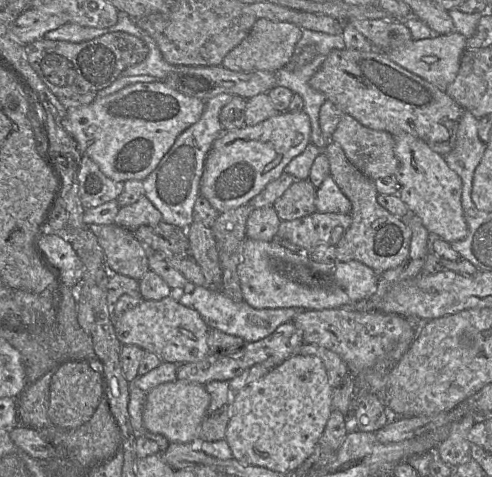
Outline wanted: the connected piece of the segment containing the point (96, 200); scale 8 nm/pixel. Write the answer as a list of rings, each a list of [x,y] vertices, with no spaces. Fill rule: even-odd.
[[[83,155],[78,171],[79,197],[85,209],[116,200],[122,193],[124,182],[107,177],[97,163]]]

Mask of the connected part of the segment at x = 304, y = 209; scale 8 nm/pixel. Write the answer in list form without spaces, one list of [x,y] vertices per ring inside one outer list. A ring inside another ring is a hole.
[[[309,179],[296,180],[272,206],[281,220],[309,215],[316,211],[316,189]]]

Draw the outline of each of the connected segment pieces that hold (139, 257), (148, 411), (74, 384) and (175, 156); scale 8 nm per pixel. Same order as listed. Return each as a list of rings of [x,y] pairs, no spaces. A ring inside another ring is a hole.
[[[116,224],[96,229],[98,242],[103,249],[106,267],[110,273],[118,273],[139,281],[150,270],[150,251],[131,230]]]
[[[175,380],[161,384],[146,394],[142,420],[147,431],[164,436],[169,443],[194,444],[200,441],[200,427],[210,404],[204,385]]]
[[[67,361],[58,366],[50,383],[48,416],[50,421],[64,430],[80,427],[90,420],[103,397],[103,378],[91,363]]]
[[[223,93],[207,100],[200,119],[176,138],[157,167],[143,181],[146,197],[160,211],[164,222],[182,229],[187,229],[193,221],[211,227],[218,216],[219,212],[200,194],[200,180],[207,156],[215,140],[224,131],[220,111],[233,96]]]

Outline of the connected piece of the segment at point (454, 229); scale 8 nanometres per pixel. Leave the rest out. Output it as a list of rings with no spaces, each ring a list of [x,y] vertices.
[[[402,133],[394,137],[394,151],[398,167],[394,179],[399,185],[398,195],[409,212],[419,217],[432,236],[452,243],[468,233],[461,203],[462,180],[446,163],[444,157],[433,151],[423,140]]]

